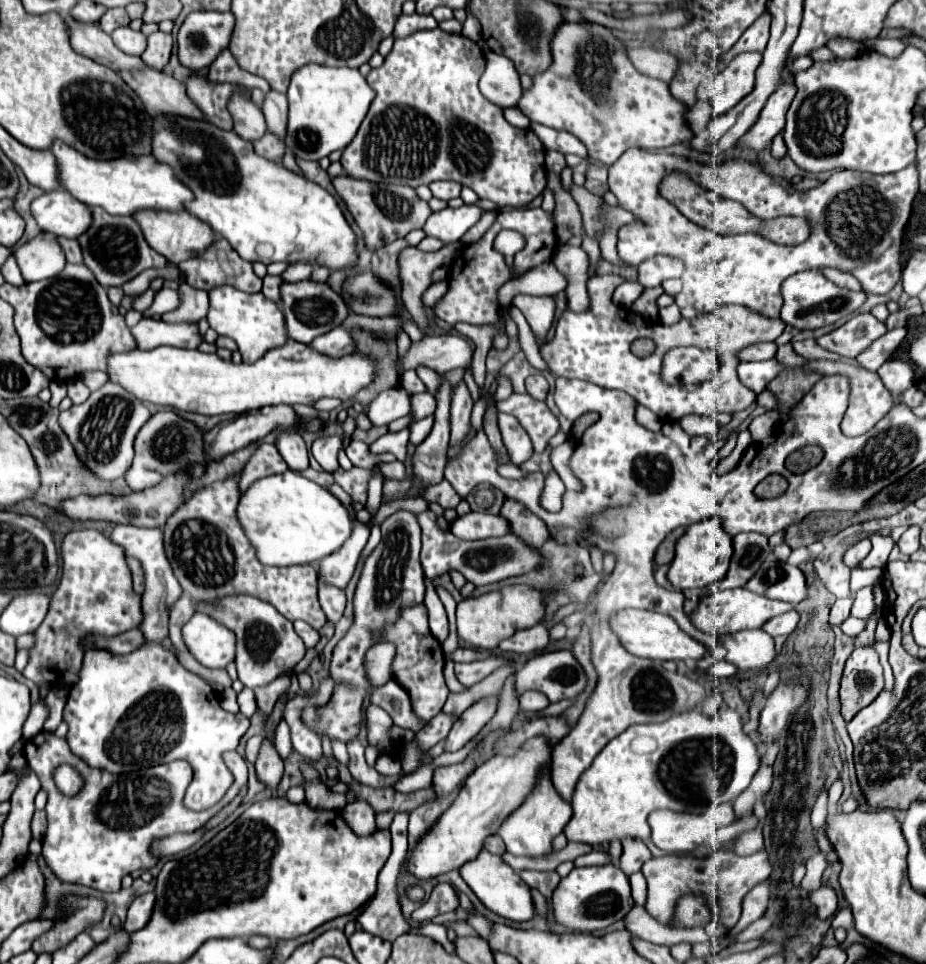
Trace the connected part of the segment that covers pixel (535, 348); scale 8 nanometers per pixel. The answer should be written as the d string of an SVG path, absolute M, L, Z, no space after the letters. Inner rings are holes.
M510 305L509 312L518 326L521 349L525 353L527 361L541 371L548 370L547 363L541 358L539 346L522 312L514 305Z

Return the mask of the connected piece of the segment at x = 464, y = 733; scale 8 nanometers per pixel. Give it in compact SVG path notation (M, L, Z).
M487 696L485 700L475 702L471 708L463 712L463 716L453 724L447 740L445 740L445 752L457 752L461 750L471 738L479 734L479 730L493 718L497 710L497 696Z

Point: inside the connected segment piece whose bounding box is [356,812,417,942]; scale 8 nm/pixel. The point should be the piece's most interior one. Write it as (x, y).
(383, 918)

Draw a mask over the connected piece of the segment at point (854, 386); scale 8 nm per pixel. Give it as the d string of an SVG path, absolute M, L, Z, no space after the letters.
M807 360L803 370L811 370L811 372L817 372L817 374L825 374L825 376L831 376L831 374L841 374L849 380L849 408L845 412L845 418L841 422L841 430L845 436L861 436L865 434L867 430L871 430L887 412L889 408L893 406L893 398L891 394L887 392L887 388L883 386L881 378L875 374L875 372L869 372L869 370L863 370L859 366L853 366L849 362L833 362L833 360Z

